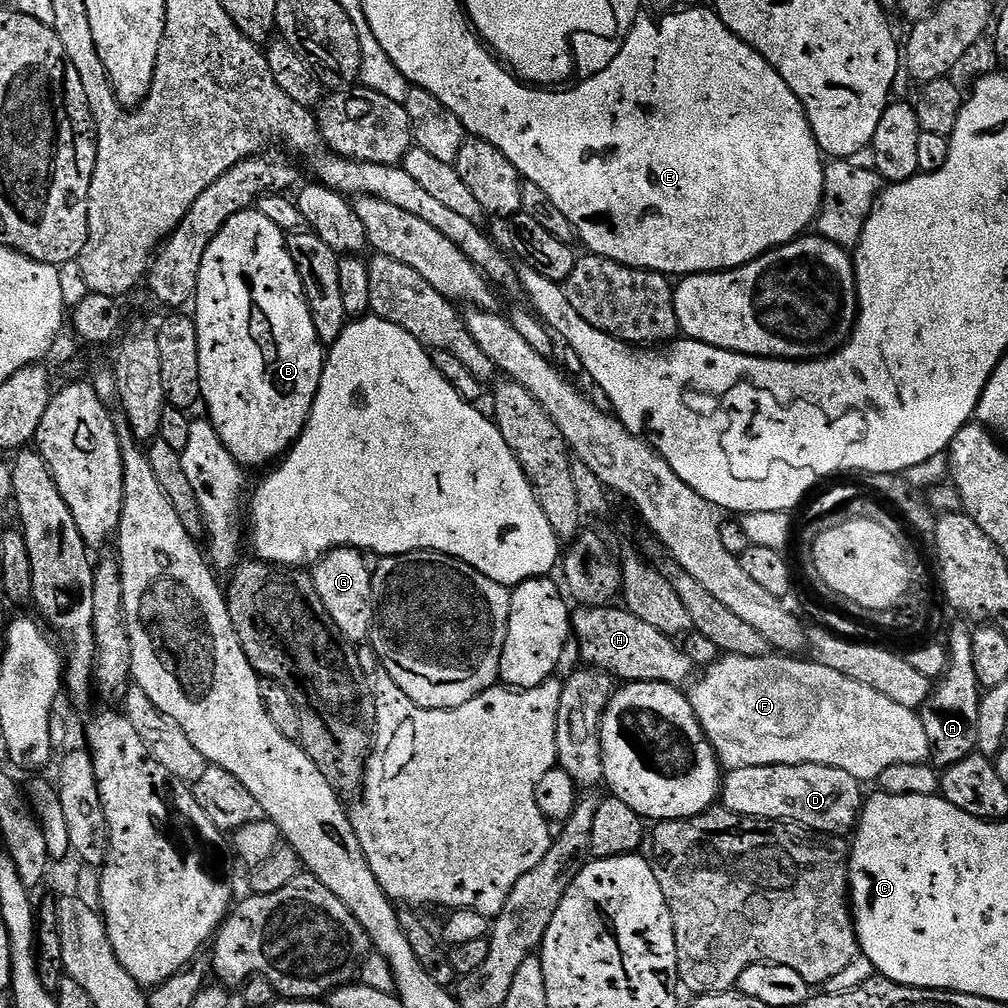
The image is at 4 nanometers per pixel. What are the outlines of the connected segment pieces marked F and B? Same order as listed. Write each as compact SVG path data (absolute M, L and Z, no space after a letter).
M769 654L758 658L721 655L703 669L704 677L691 685L694 714L725 769L821 764L846 770L846 774L861 782L876 782L890 766L923 764L929 759L926 730L922 730L920 717L913 709L890 702L886 694L870 690L870 686L862 686L862 682L854 682L854 678L838 674L838 670L830 670L808 658L796 659L800 658L788 654Z
M258 210L234 214L218 230L202 258L195 304L200 394L203 407L208 407L207 419L218 430L226 450L245 469L279 461L306 426L326 359L325 345L314 330L302 278L288 253L286 234Z

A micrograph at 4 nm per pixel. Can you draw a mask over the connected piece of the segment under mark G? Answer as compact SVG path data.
M334 548L310 568L314 590L318 590L318 598L322 606L326 606L326 614L330 614L334 626L338 626L338 630L353 646L359 646L369 639L376 619L376 602L372 598L373 569L370 564L368 568L364 559L365 553L359 548Z

